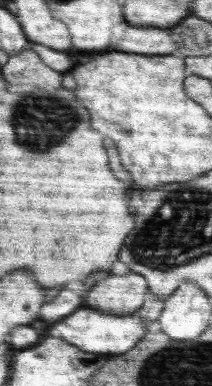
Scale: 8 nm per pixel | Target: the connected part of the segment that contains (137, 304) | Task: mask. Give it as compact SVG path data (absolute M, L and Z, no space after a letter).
M130 272L124 276L110 274L104 280L95 282L88 291L86 302L90 308L100 312L108 312L114 316L128 316L139 311L142 304L145 304L144 294L148 292L148 285L145 275L136 274L136 272Z

